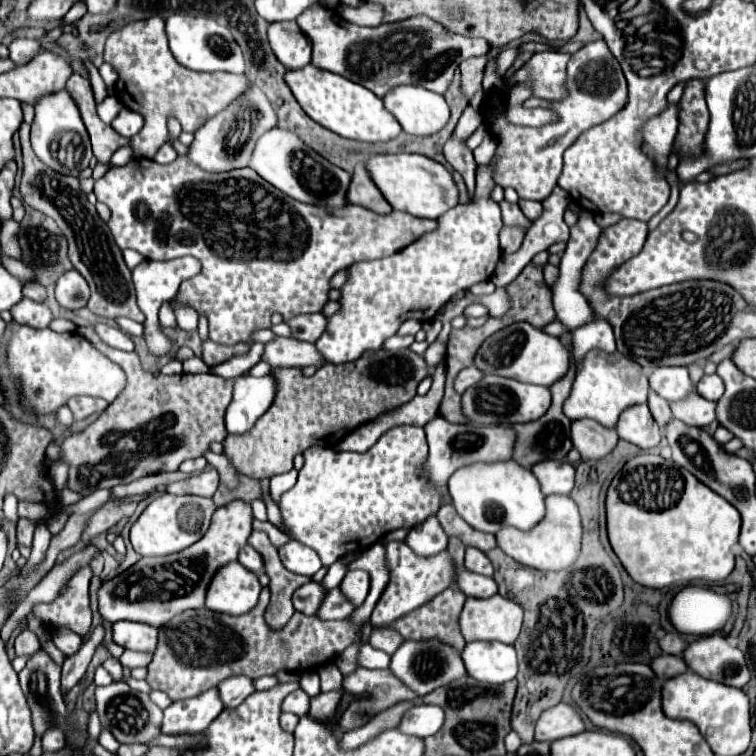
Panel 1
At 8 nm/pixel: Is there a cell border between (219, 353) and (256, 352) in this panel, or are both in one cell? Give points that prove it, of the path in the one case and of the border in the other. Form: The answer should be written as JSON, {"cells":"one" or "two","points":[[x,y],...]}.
{"cells":"two","points":[[211,367],[223,364],[223,362],[227,362],[227,360],[230,360],[235,356],[247,354],[247,352],[249,352],[250,350],[250,347]]}

